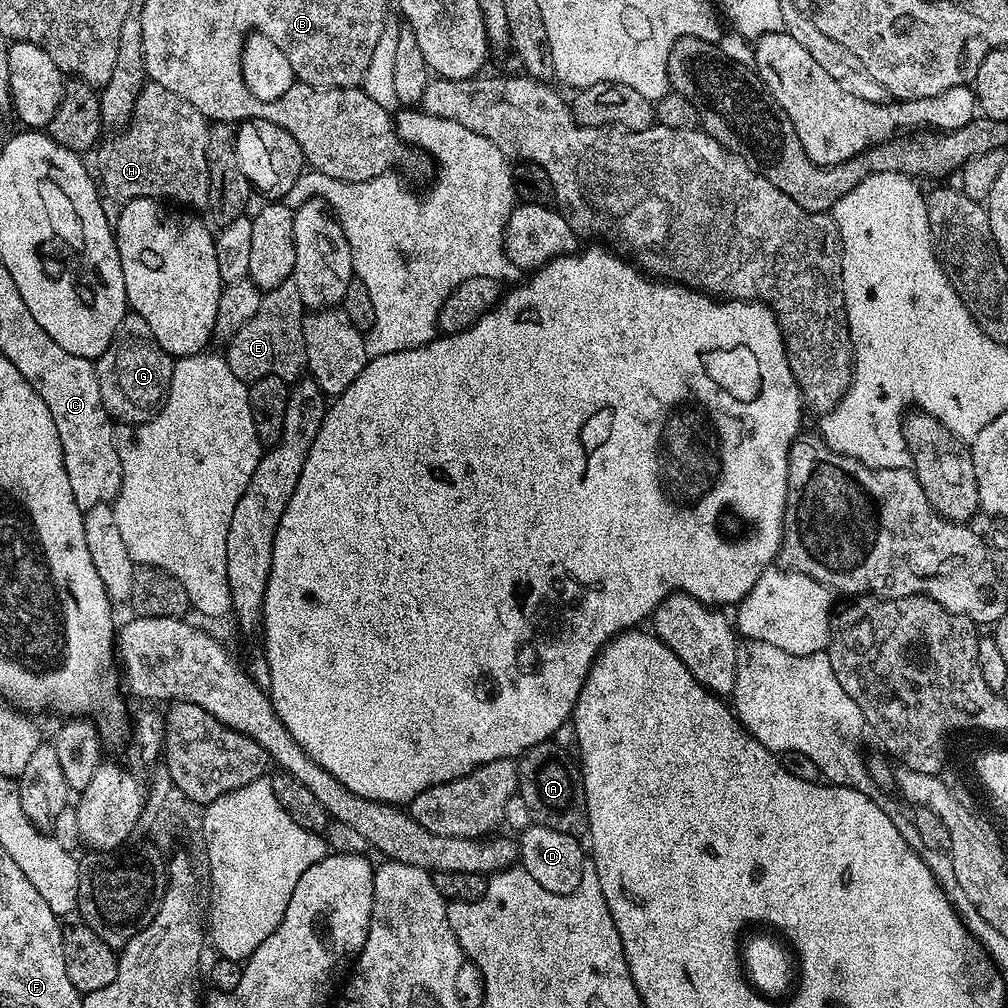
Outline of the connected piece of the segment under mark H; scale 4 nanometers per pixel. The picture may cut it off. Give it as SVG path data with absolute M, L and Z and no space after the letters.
M145 83L127 126L109 135L112 137L95 149L95 171L103 195L119 202L148 196L161 202L177 200L180 204L189 204L192 210L207 209L212 185L206 158L209 127L208 117L190 106L186 98L178 98L178 94L166 90L166 86Z

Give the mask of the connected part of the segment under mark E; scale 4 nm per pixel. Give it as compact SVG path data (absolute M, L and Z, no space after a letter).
M291 278L284 280L277 288L272 288L263 293L260 297L258 314L254 314L254 318L250 318L250 322L246 322L246 326L242 326L242 330L238 330L238 334L234 334L234 338L227 341L226 359L230 370L234 370L234 378L244 381L247 385L255 383L260 378L266 378L267 375L277 375L278 378L287 382L295 382L301 379L308 362L306 346L304 345L305 315L306 309L298 294L298 286L295 280Z

